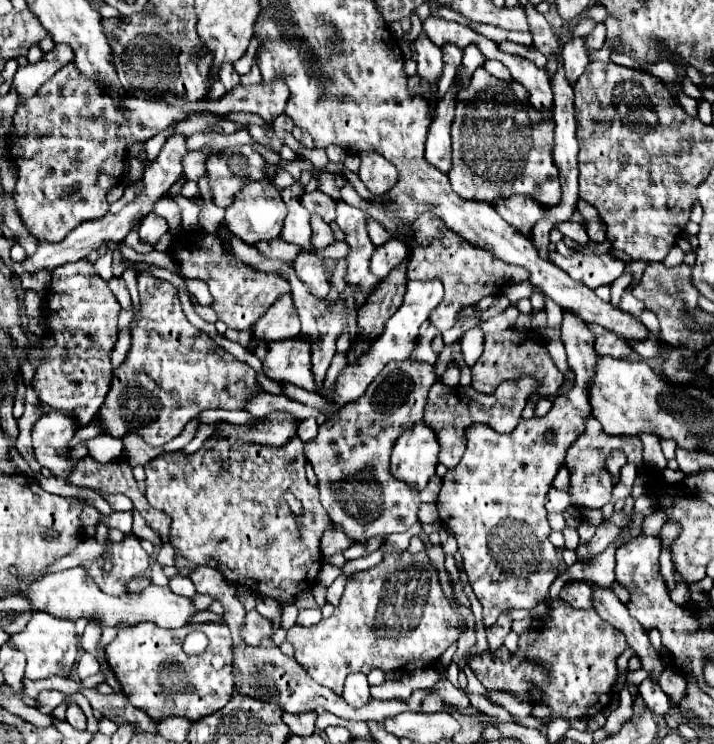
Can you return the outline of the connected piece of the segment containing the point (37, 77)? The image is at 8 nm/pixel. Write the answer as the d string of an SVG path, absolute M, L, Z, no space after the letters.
M55 45L55 49L49 51L41 61L19 67L13 79L13 85L19 91L19 97L21 99L33 97L39 91L39 87L47 83L47 79L51 79L63 65L71 63L71 55L73 55L71 47Z

